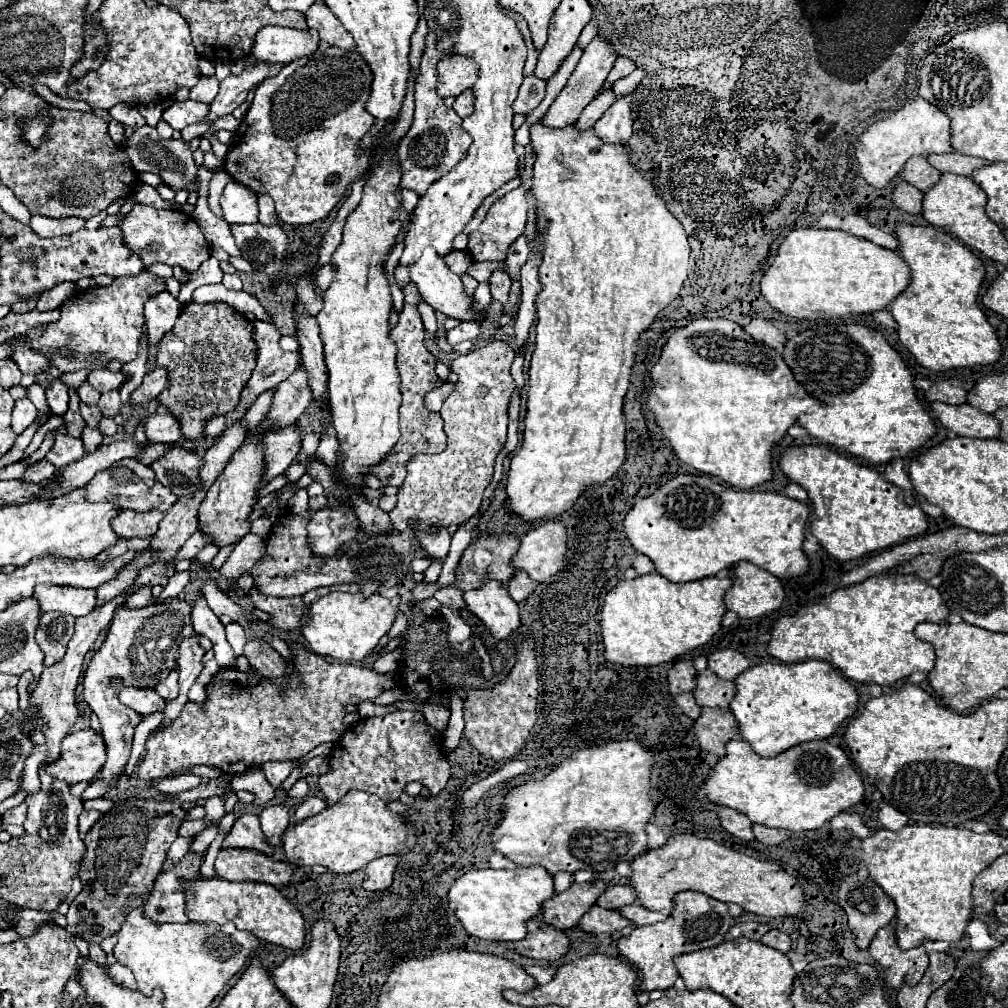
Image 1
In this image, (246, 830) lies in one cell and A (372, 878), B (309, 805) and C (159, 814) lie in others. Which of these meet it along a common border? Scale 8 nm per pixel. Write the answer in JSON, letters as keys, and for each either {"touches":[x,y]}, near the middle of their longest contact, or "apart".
{"A":"apart","B":"apart","C":"apart"}

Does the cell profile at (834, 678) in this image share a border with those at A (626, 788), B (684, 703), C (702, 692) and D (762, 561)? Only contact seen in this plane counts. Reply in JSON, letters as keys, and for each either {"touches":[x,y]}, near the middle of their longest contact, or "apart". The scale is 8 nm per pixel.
{"A":"apart","B":"apart","C":{"touches":[734,694]},"D":"apart"}

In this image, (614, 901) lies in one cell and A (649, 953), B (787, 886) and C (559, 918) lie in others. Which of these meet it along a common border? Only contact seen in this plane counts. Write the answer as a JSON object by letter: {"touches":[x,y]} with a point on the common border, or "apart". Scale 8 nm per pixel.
{"A":"apart","B":{"touches":[632,890]},"C":{"touches":[599,895]}}

